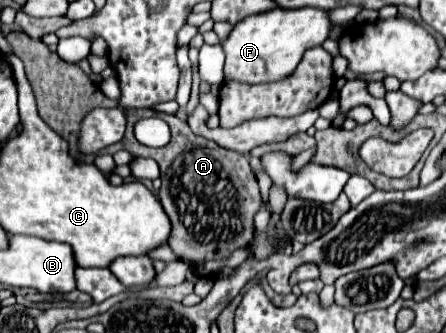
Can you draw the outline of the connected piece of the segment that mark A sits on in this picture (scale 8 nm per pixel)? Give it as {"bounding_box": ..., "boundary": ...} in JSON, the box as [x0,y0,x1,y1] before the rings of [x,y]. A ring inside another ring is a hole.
{"bounding_box":[105,108,261,264],"boundary":[[[151,108],[127,110],[125,136],[105,152],[115,152],[121,148],[135,158],[153,158],[159,164],[163,180],[159,200],[173,228],[173,236],[169,236],[167,244],[181,260],[195,264],[199,260],[225,258],[235,248],[241,248],[253,240],[253,216],[261,208],[261,192],[257,178],[243,154],[221,148],[219,144],[213,144],[213,140],[193,134],[187,122],[179,120],[177,116],[159,114]],[[151,116],[163,118],[171,128],[171,142],[163,148],[141,146],[133,136],[135,122]]]}

